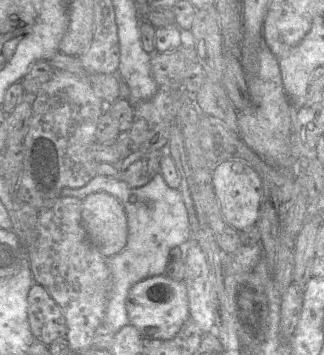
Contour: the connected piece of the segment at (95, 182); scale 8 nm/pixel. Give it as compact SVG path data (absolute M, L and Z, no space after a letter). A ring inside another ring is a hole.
M160 173L139 188L131 188L119 179L96 175L83 187L62 189L61 196L76 197L82 200L96 192L105 192L117 199L123 206L127 218L126 245L118 254L107 258L111 273L111 286L102 325L116 333L130 324L125 307L130 288L144 279L163 275L168 264L170 250L187 241L191 237L191 230L181 193L170 188ZM132 194L137 198L135 203L129 200Z

